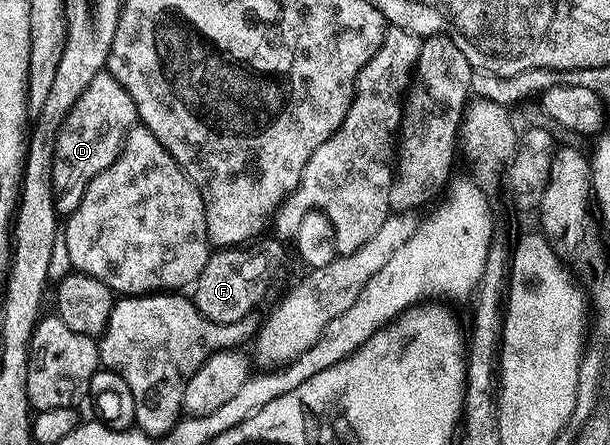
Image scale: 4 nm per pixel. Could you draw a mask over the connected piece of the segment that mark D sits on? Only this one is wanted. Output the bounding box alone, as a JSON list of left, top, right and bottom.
[53,71,138,214]

